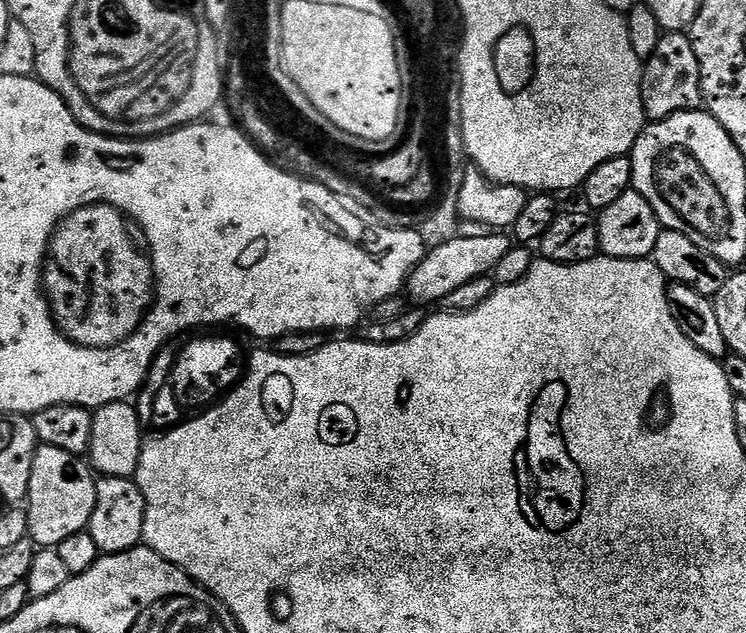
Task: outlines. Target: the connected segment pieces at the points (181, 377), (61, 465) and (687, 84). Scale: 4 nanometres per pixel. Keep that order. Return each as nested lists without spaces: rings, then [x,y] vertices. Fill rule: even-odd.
[[[200,338],[184,346],[175,362],[170,381],[170,393],[182,408],[194,412],[205,409],[225,395],[242,377],[246,356],[230,338]]]
[[[40,444],[30,470],[30,486],[26,499],[28,536],[37,549],[57,548],[70,534],[85,531],[96,505],[97,473],[87,459],[66,454],[58,446]]]
[[[665,31],[658,50],[643,61],[640,74],[640,97],[649,121],[665,120],[679,112],[694,112],[702,104],[702,74],[698,70],[698,54],[694,54],[691,35],[683,31]]]

